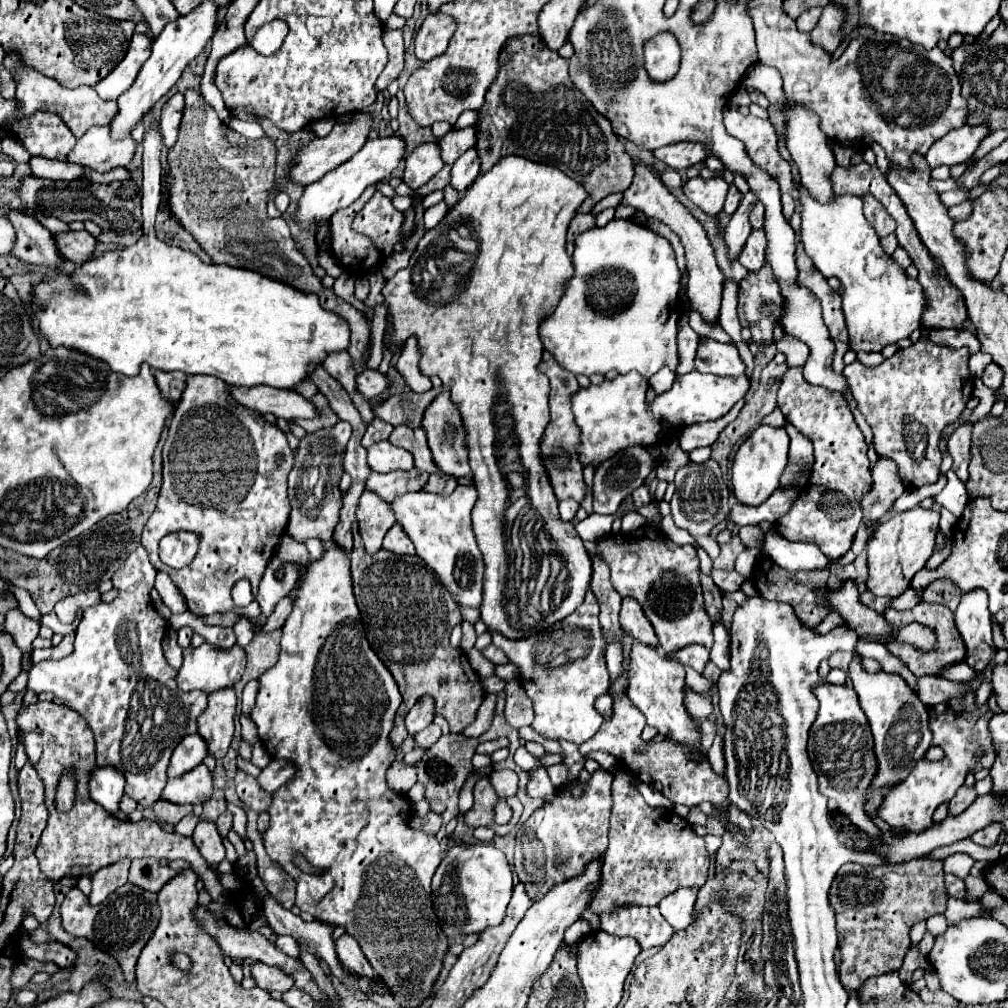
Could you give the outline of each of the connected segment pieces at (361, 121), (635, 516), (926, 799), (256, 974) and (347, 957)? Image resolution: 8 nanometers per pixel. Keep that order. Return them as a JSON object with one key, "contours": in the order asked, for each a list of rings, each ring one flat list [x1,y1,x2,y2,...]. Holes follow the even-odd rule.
{"contours":[[[355,113,355,119,351,123,337,123,329,135,315,137,297,151,297,155,291,159,291,169,287,173,287,179,299,185,309,185,319,181,321,177,325,177,325,173,349,161,363,147,369,131,371,131,371,117,365,113]],[[631,511,631,513,627,513,627,515,623,517,623,531,625,531,625,533,635,531,635,529,639,529,639,527,643,527,643,525,645,525,645,517,639,515,637,511]],[[975,689,967,691,961,699,951,699,939,705,931,705,929,709,929,729,933,733,933,745,945,751,941,761,929,761,926,758,917,761,911,775,889,791,879,817,893,827,909,827,913,833,921,833,921,829,929,829,933,825,931,817,941,803,949,803,957,789,965,783,967,773,975,773,979,769,989,769,995,763,995,749,993,741,989,739,989,717,993,717,993,709,989,703,977,705,975,703],[977,747,987,749,981,761,975,761,973,751]],[[255,963,253,969,251,969,251,977,255,979,255,985,265,989,265,991,281,991,285,993,291,985,293,985,293,979,287,977,281,969,277,967,269,967,265,963]],[[341,935,335,941,335,949,337,949,337,959,341,961,341,965,345,965,345,969,349,973,359,975,359,977,369,977,371,981,377,979,375,971,371,969,369,961,365,959,365,955,359,949,359,943,351,935]]]}

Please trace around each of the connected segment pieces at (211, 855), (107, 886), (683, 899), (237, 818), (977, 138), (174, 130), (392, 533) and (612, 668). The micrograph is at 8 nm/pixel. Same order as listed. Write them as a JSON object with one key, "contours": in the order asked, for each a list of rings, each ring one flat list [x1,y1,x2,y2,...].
{"contours":[[[201,819,193,833,193,843,197,845,199,853,205,857,209,865,217,865,225,859,225,847,221,843,221,835,215,827,215,823]],[[123,859,123,861,117,861,113,865,99,869,97,873,93,873,93,891,89,895,91,905,101,903,109,893,113,893,117,887,127,883,129,865,131,865,131,861]],[[697,887,677,889,659,903,661,915,669,921,669,925,673,925,673,929,685,929,687,925,691,925,697,891]],[[231,803,227,804,227,809,233,815,233,827,232,829,242,838,246,839,246,824,247,824,247,816,245,811,237,807]],[[961,125,961,129,953,129,945,133,945,137,937,139,935,145,929,147,929,151,925,153,925,159,931,167,937,165,951,167,963,163,975,153,975,149,985,137,987,137,987,125,977,125,977,127]],[[175,93,161,111,161,135,167,147,173,147,177,141,177,133,179,133,179,125,181,125,181,113,183,113,185,101,183,101,183,93]],[[397,523,387,531,385,541,383,541,383,549,391,551,391,553,397,553,397,555,415,555,411,539,407,537,407,533]],[[609,641,605,647,605,659,607,659,607,669,611,675,611,681,617,679,617,675,623,671,623,655,621,655,621,643,619,641]]]}

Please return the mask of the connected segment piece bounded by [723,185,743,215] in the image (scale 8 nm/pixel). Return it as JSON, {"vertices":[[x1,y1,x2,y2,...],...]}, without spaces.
{"vertices":[[731,185,731,187,729,187,729,193,727,193,727,199,725,199,725,205,723,205,723,213,731,215,731,213,739,207,741,197,743,197,743,195,739,193,739,189,737,189,735,185]]}

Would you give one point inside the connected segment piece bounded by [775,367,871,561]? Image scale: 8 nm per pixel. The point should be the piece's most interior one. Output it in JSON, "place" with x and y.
{"place":[828,513]}

